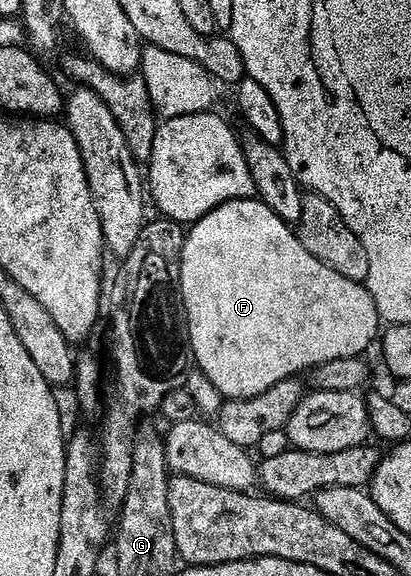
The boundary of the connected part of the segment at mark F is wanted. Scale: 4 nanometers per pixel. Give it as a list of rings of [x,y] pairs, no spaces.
[[[246,199],[244,201],[228,201],[220,205],[215,211],[211,211],[201,221],[193,222],[188,230],[189,238],[185,246],[180,246],[179,256],[181,259],[181,298],[185,300],[185,317],[189,321],[187,330],[187,341],[190,341],[191,352],[196,368],[208,377],[221,392],[225,399],[230,402],[247,401],[253,397],[261,396],[277,383],[289,378],[296,378],[304,369],[316,370],[328,361],[347,360],[349,358],[360,358],[369,349],[373,340],[378,340],[383,329],[381,314],[375,299],[369,294],[368,288],[360,281],[352,281],[339,271],[331,271],[327,263],[315,259],[307,247],[303,247],[300,236],[295,232],[290,222],[279,219],[271,207],[267,207],[260,199]]]

